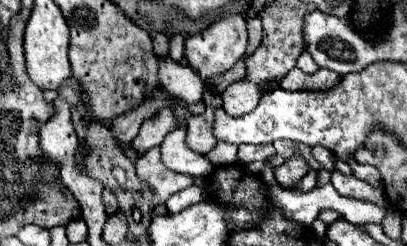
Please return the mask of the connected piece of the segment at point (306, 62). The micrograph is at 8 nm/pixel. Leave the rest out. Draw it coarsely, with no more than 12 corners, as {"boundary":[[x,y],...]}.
{"boundary":[[305,50],[297,66],[305,74],[317,72],[317,64],[313,62],[311,54]]}

